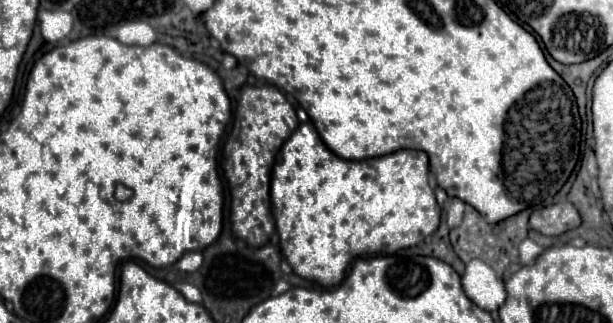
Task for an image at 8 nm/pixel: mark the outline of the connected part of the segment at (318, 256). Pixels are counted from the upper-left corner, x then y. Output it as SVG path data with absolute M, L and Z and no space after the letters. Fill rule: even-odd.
M304 122L276 154L272 172L272 214L280 234L280 248L302 278L322 286L338 286L352 260L360 254L394 254L422 242L440 224L440 206L428 184L428 154L422 150L398 150L370 160L338 158L318 136L310 122Z

